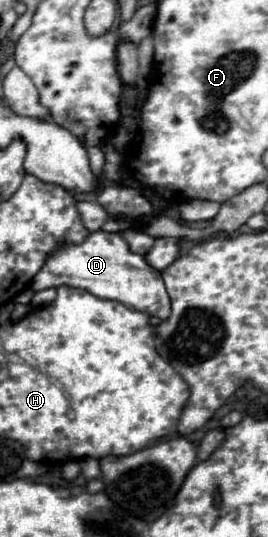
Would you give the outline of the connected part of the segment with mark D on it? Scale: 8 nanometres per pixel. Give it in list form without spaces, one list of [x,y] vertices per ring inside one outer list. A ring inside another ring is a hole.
[[[95,231],[89,233],[89,237],[81,245],[65,245],[57,249],[37,273],[31,287],[33,291],[43,291],[61,285],[85,289],[101,299],[115,299],[131,309],[159,317],[161,321],[171,315],[171,299],[165,289],[161,271],[157,273],[157,269],[147,263],[145,255],[133,253],[121,233]]]

